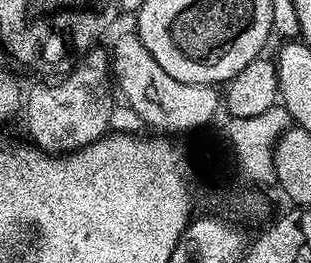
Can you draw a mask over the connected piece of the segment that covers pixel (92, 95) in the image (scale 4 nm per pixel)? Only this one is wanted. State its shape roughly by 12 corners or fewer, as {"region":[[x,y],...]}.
{"region":[[96,46],[25,96],[34,147],[75,152],[108,135],[117,107]]}

